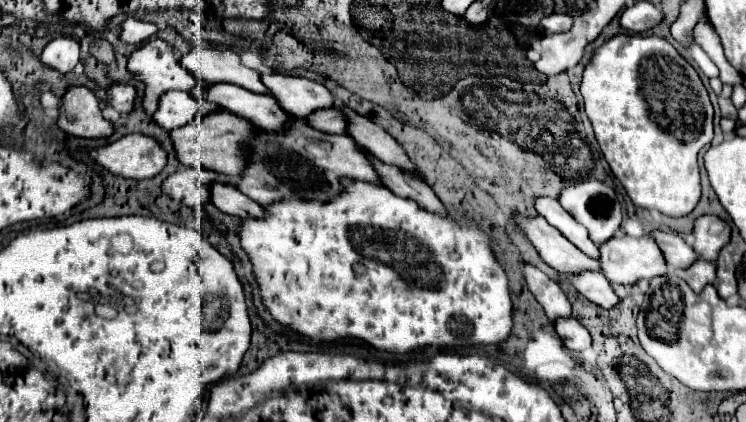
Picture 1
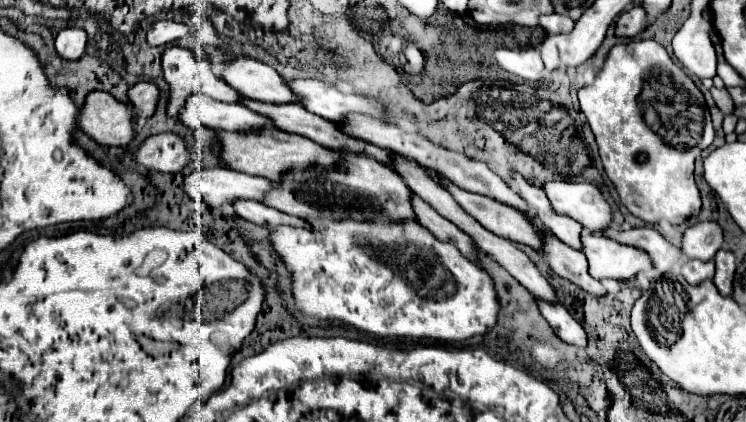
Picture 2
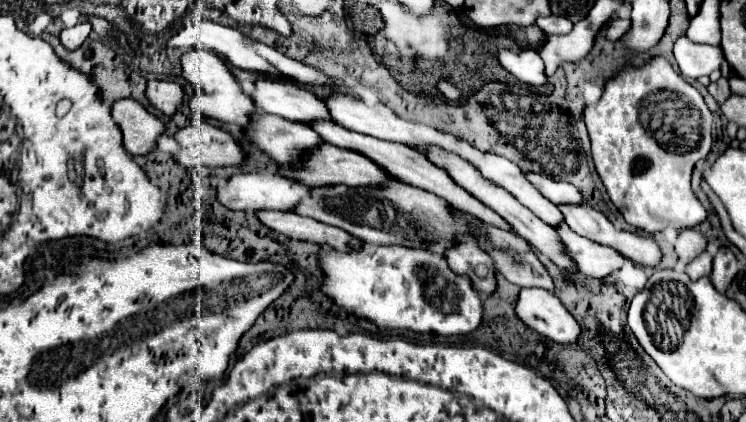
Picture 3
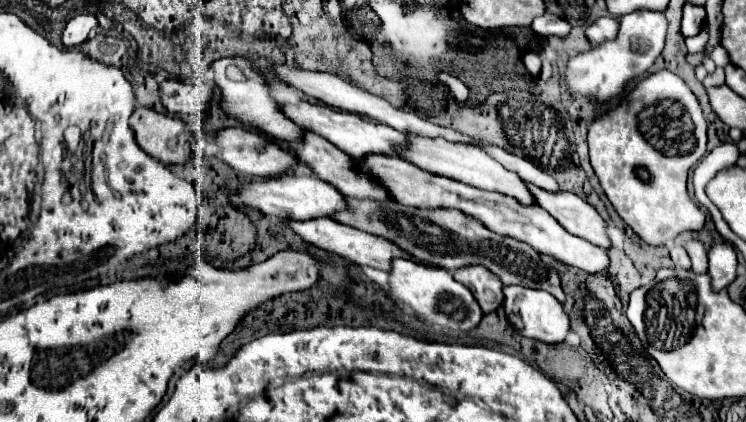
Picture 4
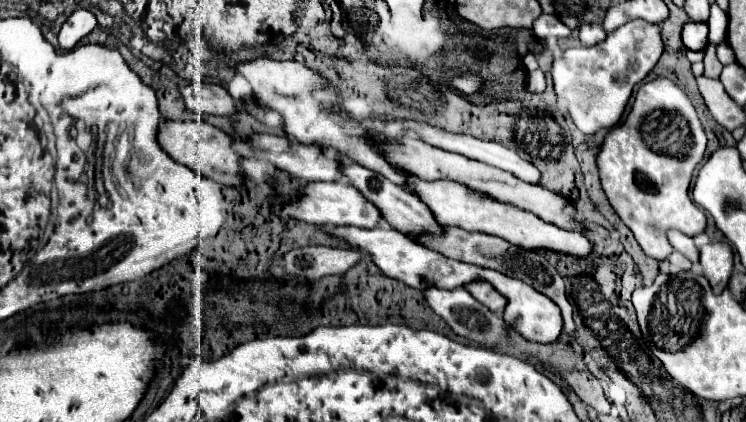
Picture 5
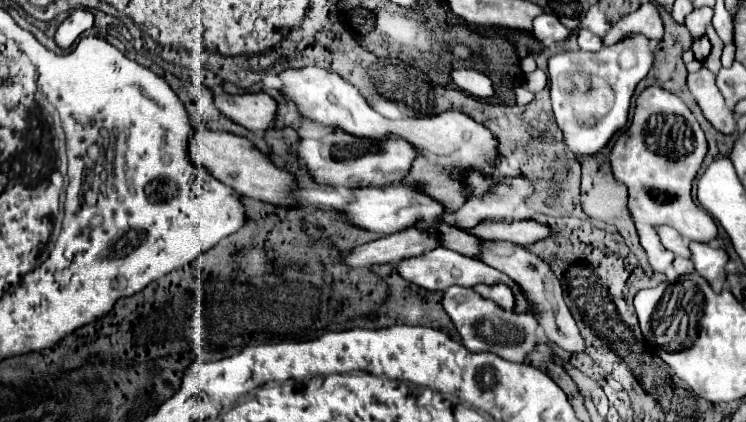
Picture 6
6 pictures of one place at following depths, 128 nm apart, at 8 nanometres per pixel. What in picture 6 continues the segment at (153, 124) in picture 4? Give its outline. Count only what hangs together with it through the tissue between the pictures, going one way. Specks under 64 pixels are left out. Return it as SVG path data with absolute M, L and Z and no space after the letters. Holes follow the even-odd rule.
M196 128L192 132L194 136L188 142L188 156L190 160L210 172L214 178L224 182L226 186L234 188L238 194L256 198L262 202L278 204L278 206L292 206L294 200L294 178L290 172L274 166L264 154L256 150L256 146L236 134L220 132L220 130L208 130L208 128Z

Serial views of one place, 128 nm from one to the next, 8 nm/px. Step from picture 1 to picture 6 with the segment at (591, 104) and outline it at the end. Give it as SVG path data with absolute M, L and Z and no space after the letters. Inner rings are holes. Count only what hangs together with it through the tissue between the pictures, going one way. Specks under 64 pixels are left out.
M648 86L638 98L632 124L618 136L610 152L612 172L616 180L628 188L628 212L640 236L640 244L648 254L648 262L654 272L664 272L674 254L660 246L654 226L668 224L676 228L686 240L712 240L716 238L716 224L708 212L692 200L692 180L696 178L708 144L704 132L690 112L690 108L672 92L660 86ZM648 136L648 138L646 138ZM672 154L672 156L664 156Z

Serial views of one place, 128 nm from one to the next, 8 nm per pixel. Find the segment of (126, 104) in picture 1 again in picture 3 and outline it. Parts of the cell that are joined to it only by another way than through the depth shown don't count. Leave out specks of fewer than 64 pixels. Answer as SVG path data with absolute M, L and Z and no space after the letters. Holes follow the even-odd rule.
M148 80L146 84L146 98L160 112L176 112L182 102L182 96L184 96L184 90L176 82Z

